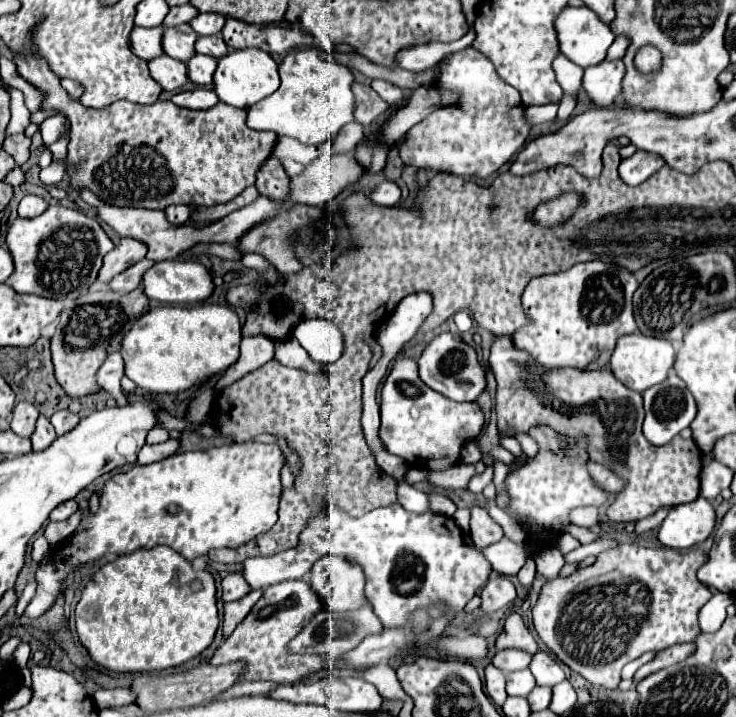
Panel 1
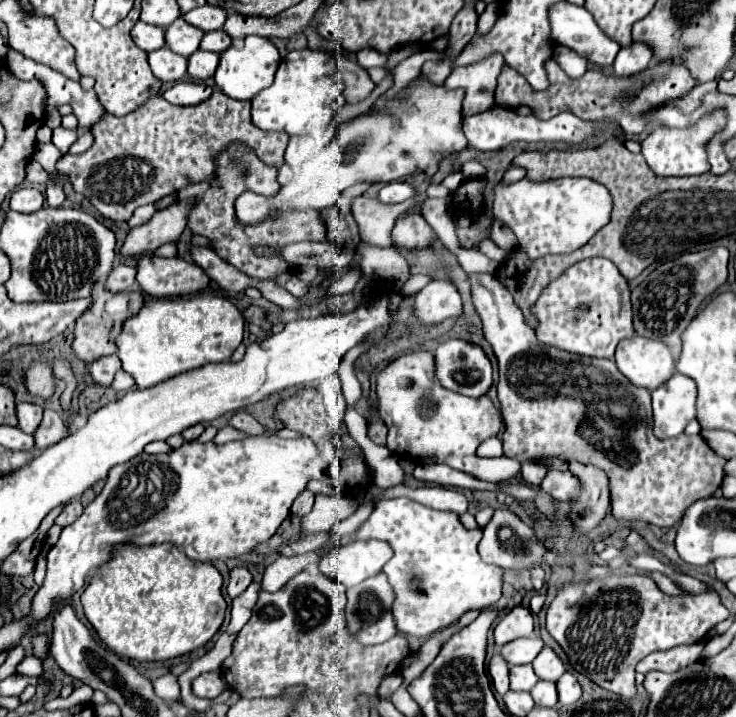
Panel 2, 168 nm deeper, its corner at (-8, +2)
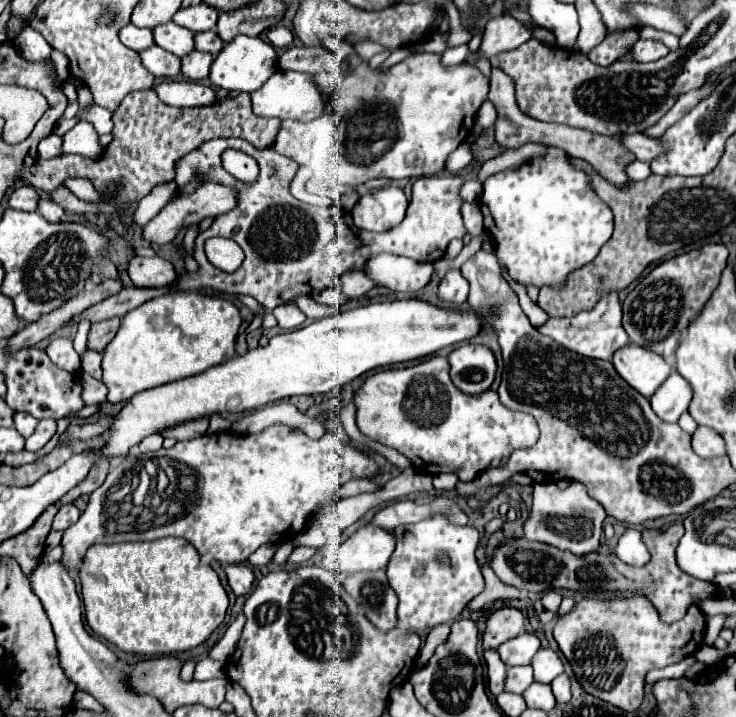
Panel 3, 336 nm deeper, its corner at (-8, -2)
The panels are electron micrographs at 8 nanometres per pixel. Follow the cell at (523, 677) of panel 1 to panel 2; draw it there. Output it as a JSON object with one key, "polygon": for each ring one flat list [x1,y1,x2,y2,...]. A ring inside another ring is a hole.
{"polygon":[[531,665,511,667,511,689,513,691,531,691,533,685,539,681]]}

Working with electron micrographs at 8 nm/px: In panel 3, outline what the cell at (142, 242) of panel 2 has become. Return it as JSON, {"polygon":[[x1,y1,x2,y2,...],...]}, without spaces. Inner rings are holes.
{"polygon":[[205,183,205,187,199,187,193,195,187,197,179,197,173,199,165,205,165,209,159,211,159,215,155,215,147,225,145,225,145,239,149,239,151,243,171,243,177,233,185,227,189,227,191,223,201,223,205,217,217,217,221,213,227,213,231,209,237,207,237,189,221,185,221,183]]}

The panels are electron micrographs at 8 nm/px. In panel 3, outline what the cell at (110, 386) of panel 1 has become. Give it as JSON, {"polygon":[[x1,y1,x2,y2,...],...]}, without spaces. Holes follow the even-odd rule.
{"polygon":[[85,349,81,355,81,371,89,373,91,377,101,381,101,353,93,349]]}

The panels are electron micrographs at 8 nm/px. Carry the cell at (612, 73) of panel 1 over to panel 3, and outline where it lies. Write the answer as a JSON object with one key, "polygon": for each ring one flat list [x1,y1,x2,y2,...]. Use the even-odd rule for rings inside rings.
{"polygon":[[641,39,633,47,633,57,635,57,635,61,641,61,641,63,657,61,657,59,665,57,667,53,669,53,669,47,657,39]]}

